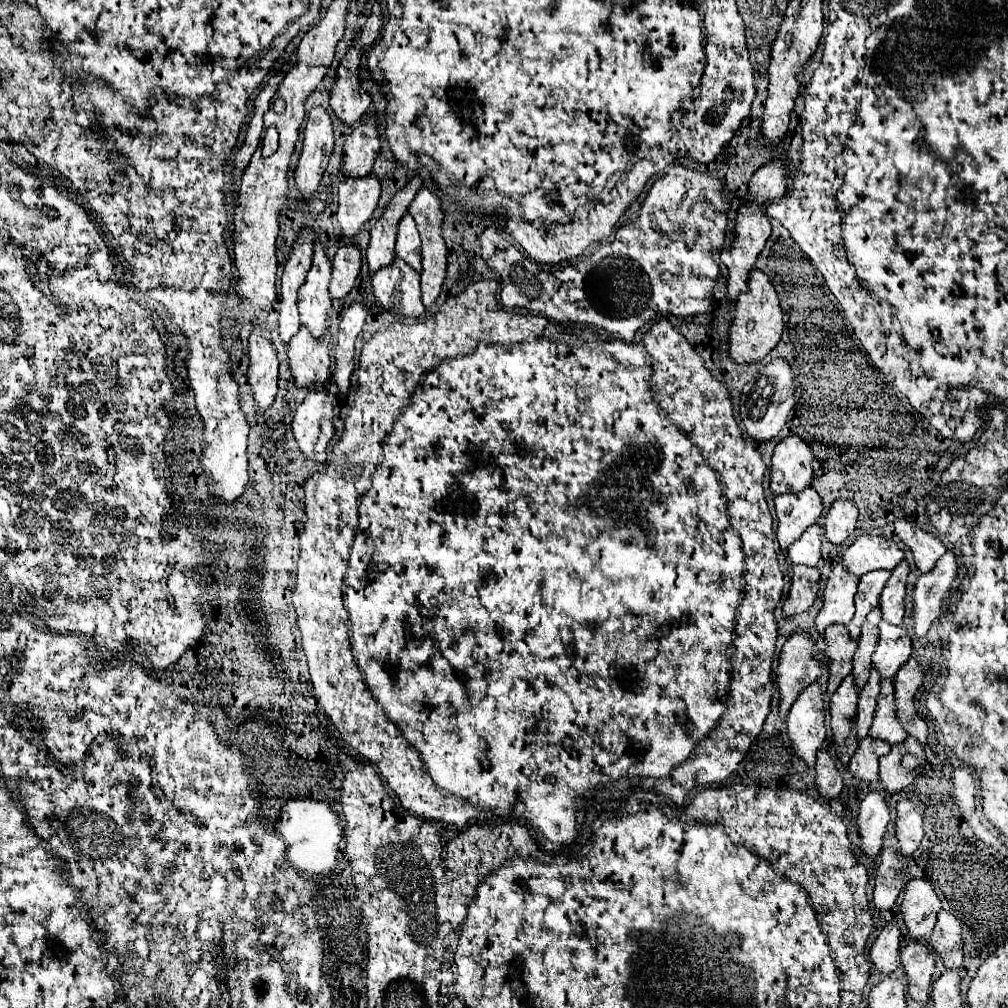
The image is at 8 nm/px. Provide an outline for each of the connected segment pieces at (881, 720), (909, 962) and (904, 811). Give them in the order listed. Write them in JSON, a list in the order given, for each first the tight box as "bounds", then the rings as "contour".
[{"bounds":[870,679,908,745],"contour":[[[882,679],[882,689],[880,689],[880,699],[876,707],[876,717],[870,727],[870,737],[884,739],[892,745],[902,743],[908,733],[902,727],[902,723],[896,717],[896,703],[894,703],[894,685],[892,679]]]},{"bounds":[900,941,936,1001],"contour":[[[910,941],[900,955],[908,981],[908,995],[916,1001],[928,1001],[930,985],[936,969],[936,955],[926,941]]]},{"bounds":[896,799,924,855],"contour":[[[908,799],[898,801],[896,811],[896,837],[900,841],[902,855],[912,855],[924,839],[922,813],[916,811],[914,803]]]}]

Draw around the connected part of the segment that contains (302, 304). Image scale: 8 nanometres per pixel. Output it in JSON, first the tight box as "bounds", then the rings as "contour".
{"bounds":[298,243,332,339],"contour":[[[314,243],[312,255],[312,269],[306,277],[306,283],[298,291],[298,309],[300,321],[310,329],[310,333],[318,339],[324,335],[326,329],[326,315],[332,307],[328,283],[332,273],[332,261],[326,255],[324,243]]]}

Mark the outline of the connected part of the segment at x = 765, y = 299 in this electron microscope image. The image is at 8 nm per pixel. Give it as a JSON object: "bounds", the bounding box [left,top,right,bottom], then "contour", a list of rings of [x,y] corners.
{"bounds":[730,269,784,363],"contour":[[[752,269],[746,285],[748,285],[748,293],[738,295],[736,315],[730,327],[730,355],[738,363],[750,363],[766,357],[776,347],[784,331],[784,313],[780,307],[780,299],[766,273]]]}

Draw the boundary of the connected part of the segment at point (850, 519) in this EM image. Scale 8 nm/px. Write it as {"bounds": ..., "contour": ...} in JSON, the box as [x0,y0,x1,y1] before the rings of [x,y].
{"bounds":[826,499,856,545],"contour":[[[838,499],[832,503],[826,515],[826,537],[840,545],[856,529],[856,503],[850,499]]]}

